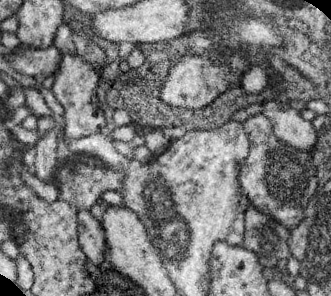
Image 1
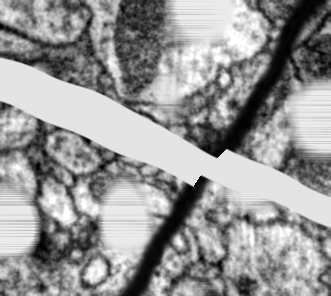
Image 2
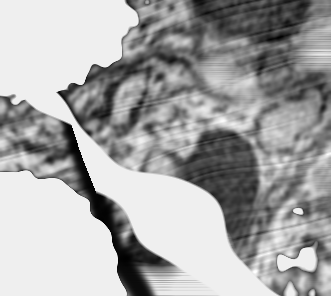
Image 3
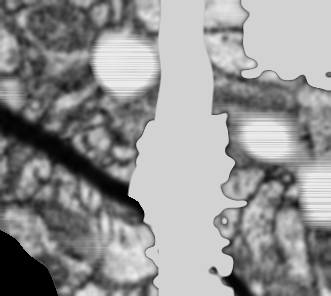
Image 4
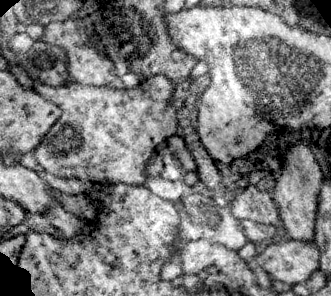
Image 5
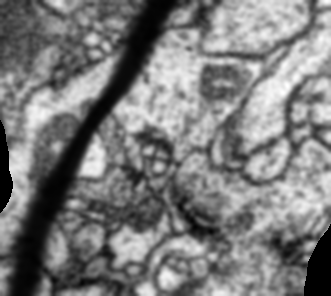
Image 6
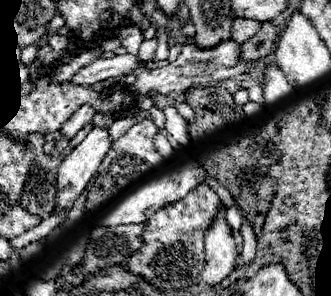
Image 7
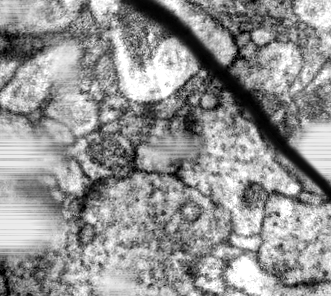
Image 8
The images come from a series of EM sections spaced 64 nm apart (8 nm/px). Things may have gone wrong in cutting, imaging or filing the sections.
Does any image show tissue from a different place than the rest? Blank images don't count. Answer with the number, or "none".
3

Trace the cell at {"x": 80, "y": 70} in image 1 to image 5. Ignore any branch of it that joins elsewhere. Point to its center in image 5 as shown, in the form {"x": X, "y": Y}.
{"x": 199, "y": 218}

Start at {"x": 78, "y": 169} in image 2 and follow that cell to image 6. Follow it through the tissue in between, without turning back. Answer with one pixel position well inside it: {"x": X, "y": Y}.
{"x": 91, "y": 240}

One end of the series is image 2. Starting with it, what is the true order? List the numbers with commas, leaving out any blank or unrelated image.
2, 8, 5, 6, 1, 7, 4

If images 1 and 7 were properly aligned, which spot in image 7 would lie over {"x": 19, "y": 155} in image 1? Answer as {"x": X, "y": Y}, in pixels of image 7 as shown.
{"x": 119, "y": 38}

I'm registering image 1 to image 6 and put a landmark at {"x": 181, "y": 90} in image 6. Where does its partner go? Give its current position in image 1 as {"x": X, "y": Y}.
{"x": 190, "y": 207}

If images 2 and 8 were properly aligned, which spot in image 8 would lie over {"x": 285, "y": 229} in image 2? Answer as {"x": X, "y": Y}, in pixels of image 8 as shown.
{"x": 315, "y": 213}

